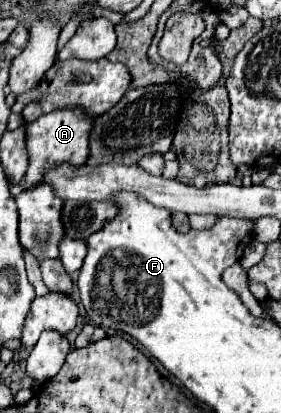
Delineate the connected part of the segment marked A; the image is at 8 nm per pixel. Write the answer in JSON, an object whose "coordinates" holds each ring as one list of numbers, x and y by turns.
{"coordinates":[[58,109,38,117,32,123,24,123,26,149,28,149,28,169,24,173,24,189,40,185,42,183,40,177,44,177,44,173,52,169,52,165,62,165,62,163,70,163,76,167,84,165,88,157,88,137,92,123,94,119,88,117,84,111,80,113,80,109]]}

